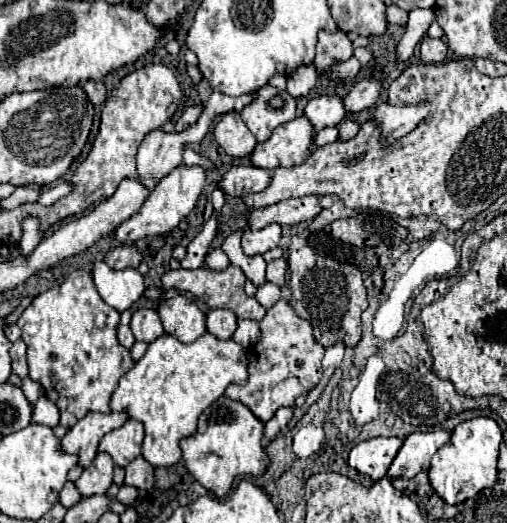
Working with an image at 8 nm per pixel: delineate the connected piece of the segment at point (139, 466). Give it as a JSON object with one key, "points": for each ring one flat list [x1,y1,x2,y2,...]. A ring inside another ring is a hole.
{"points":[[138,456,126,466,124,484,140,488,140,490,150,490,154,486,154,468,142,456]]}

